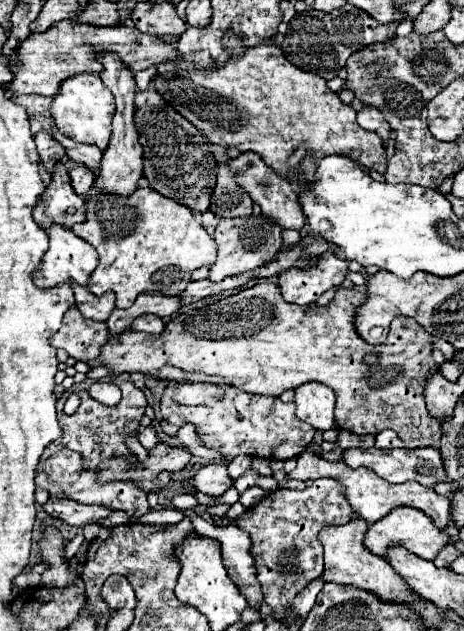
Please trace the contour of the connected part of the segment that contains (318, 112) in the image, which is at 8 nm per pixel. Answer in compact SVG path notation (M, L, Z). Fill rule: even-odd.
M226 30L222 46L230 52L224 66L184 72L184 76L154 76L156 92L170 108L192 122L210 142L236 146L240 152L256 152L260 158L288 180L296 168L286 166L286 158L300 142L306 144L306 156L300 164L308 180L314 178L318 160L328 154L346 154L370 170L384 174L386 148L374 132L366 132L356 122L352 106L340 102L338 94L326 86L326 80L296 68L286 60L280 46L266 38L256 46L244 46L244 38Z

